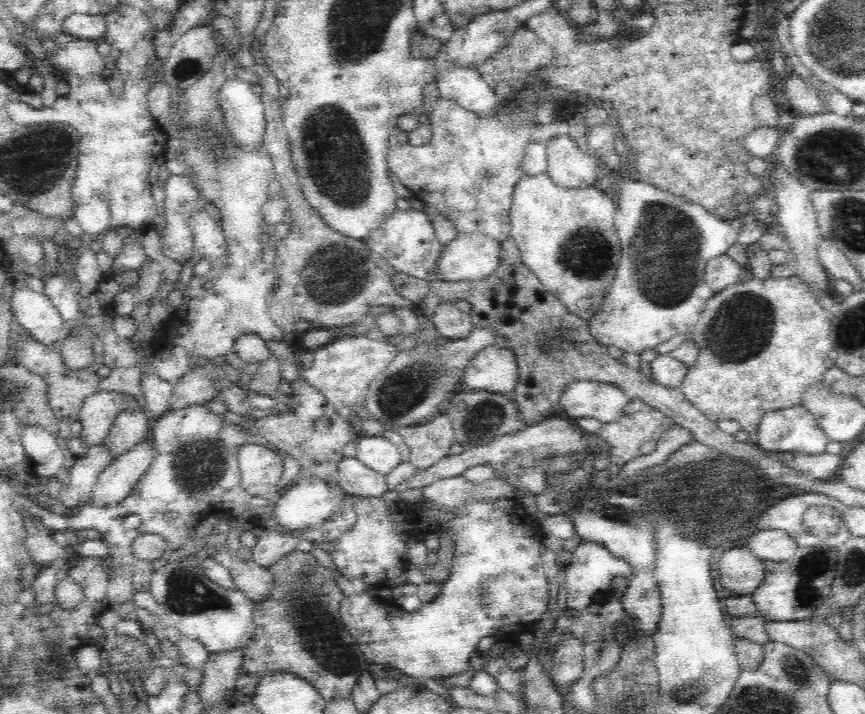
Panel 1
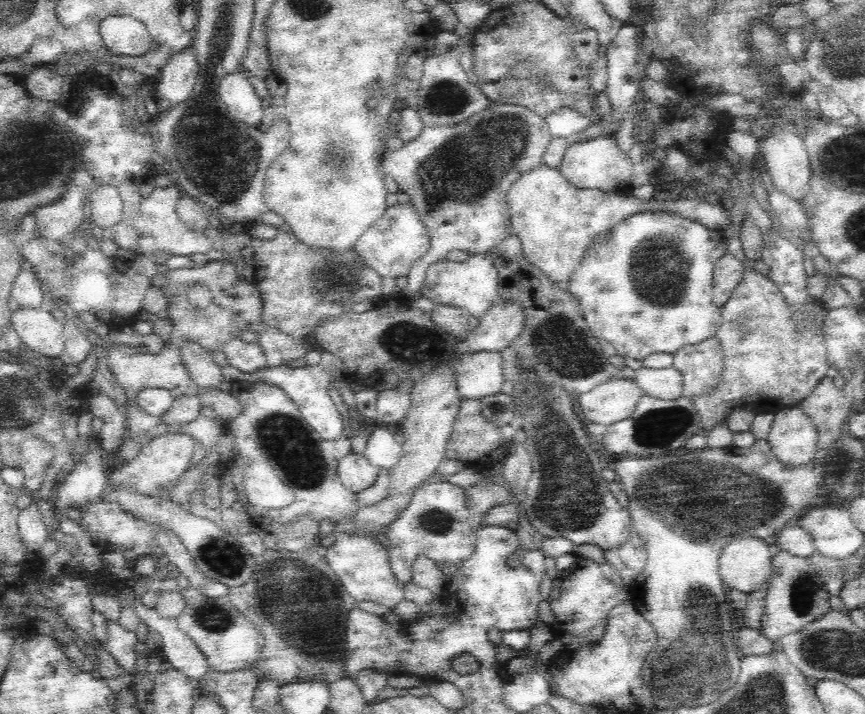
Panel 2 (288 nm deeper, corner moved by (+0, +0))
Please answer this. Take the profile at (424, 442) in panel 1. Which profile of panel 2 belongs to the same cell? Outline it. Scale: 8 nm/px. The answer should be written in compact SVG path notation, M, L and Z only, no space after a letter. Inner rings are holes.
M462 400L460 412L456 416L456 424L454 430L450 434L448 446L446 446L446 458L452 460L462 460L468 464L468 468L476 468L478 472L496 468L502 474L502 464L506 460L506 456L510 454L510 442L500 434L500 428L494 426L492 422L486 420L486 416L482 416L480 410L480 400Z

